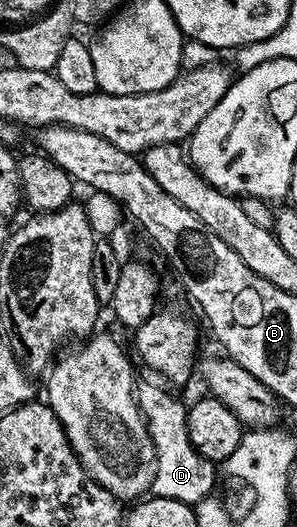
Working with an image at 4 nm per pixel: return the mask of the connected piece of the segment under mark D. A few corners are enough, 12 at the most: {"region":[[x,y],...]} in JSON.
{"region":[[143,380],[156,497],[196,505],[216,466],[189,443],[186,404]]}

